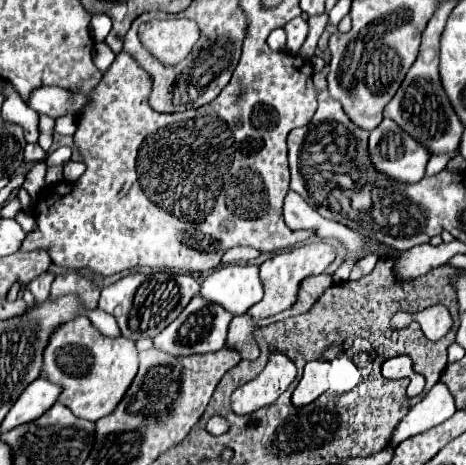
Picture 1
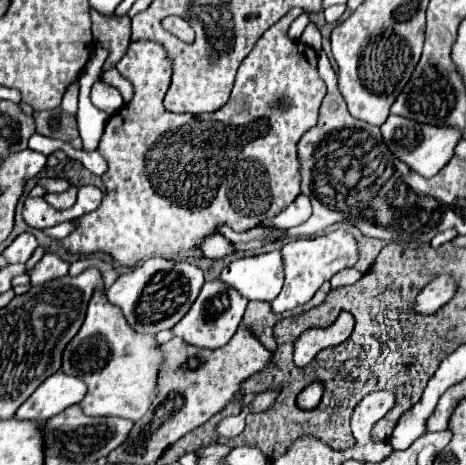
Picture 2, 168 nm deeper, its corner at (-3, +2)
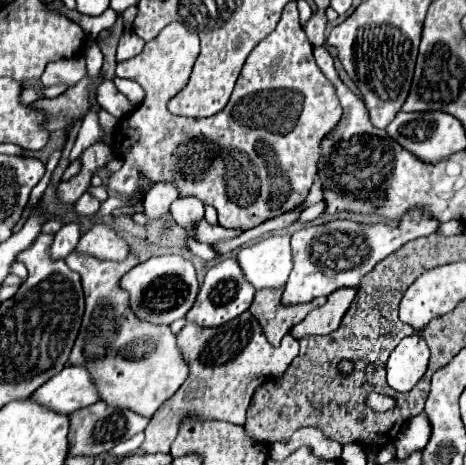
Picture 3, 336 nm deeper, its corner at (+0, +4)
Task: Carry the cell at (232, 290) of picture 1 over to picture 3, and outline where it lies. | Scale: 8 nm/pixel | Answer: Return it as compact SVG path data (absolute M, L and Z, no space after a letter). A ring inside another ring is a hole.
M274 235L240 249L238 263L256 289L284 287L292 271L290 235Z

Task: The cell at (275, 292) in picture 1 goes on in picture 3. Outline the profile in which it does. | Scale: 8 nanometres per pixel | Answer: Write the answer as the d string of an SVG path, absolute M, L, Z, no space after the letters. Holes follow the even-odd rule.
M408 209L398 225L362 225L354 221L330 221L324 225L308 225L292 235L294 269L284 285L284 305L306 303L320 295L330 295L342 287L358 289L362 277L374 269L376 263L398 251L404 243L430 235L438 229L438 221L424 209Z

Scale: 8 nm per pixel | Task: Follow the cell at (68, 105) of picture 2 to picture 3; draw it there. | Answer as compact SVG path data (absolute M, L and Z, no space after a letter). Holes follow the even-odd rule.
M72 57L72 59L60 59L54 63L48 63L40 81L44 87L56 85L56 83L76 85L84 75L86 75L86 61L82 57Z

